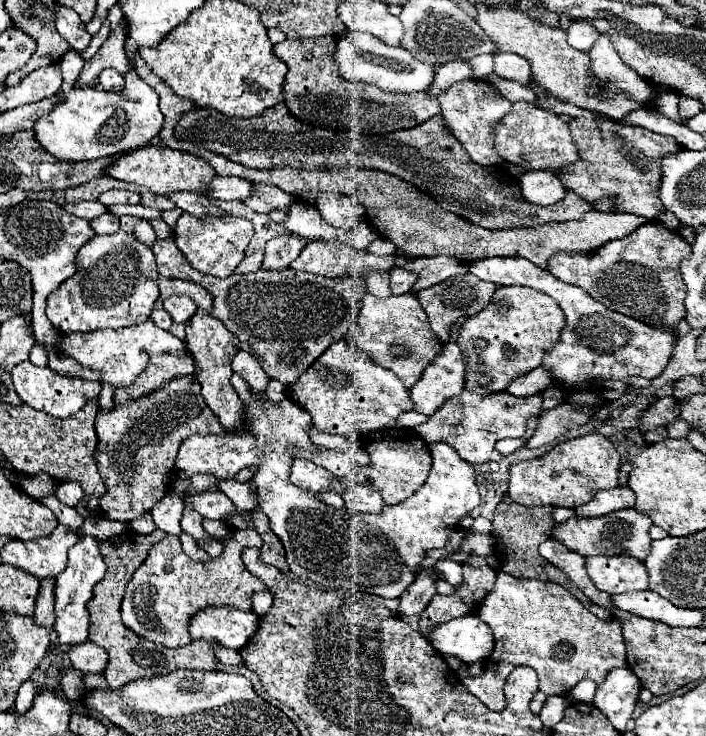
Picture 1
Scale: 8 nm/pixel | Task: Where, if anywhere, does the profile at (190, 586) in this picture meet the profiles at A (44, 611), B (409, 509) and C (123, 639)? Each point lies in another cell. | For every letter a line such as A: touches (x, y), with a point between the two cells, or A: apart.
A: apart
B: touches (257, 532)
C: touches (122, 600)

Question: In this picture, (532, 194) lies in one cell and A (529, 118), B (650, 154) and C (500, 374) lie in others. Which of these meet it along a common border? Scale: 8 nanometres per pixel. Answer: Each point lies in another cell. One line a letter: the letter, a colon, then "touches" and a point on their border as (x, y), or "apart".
A: touches (538, 170)
B: touches (560, 181)
C: apart

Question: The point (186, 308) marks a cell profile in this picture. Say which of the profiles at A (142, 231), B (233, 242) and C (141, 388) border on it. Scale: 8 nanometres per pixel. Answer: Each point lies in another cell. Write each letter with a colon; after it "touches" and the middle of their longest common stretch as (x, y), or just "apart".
A: apart
B: apart
C: apart

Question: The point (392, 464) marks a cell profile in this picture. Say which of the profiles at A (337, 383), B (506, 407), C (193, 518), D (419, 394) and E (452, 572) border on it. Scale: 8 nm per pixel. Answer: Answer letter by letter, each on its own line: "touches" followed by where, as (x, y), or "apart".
A: touches (371, 432)
B: touches (419, 437)
C: apart
D: apart
E: apart

